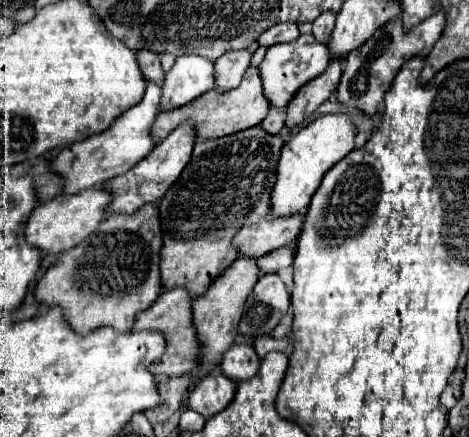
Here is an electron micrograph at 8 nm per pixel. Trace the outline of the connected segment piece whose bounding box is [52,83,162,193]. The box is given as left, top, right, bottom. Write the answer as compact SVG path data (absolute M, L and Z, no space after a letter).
M148 83L142 101L134 105L132 109L128 109L126 113L122 113L106 131L66 147L52 163L52 171L62 175L64 179L64 193L78 193L82 189L100 185L116 175L126 173L138 161L142 161L156 147L152 125L154 125L154 119L162 111L160 97L162 97L162 85Z

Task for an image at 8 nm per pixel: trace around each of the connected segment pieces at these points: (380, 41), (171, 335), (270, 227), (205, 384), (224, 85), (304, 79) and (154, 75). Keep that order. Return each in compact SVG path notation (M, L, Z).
M440 9L440 11L432 13L432 17L424 19L424 23L414 25L410 31L404 31L400 17L388 21L388 25L382 25L380 29L376 29L376 33L360 49L354 49L352 53L346 55L342 79L338 85L340 101L356 105L366 115L374 115L378 111L378 107L382 105L384 93L390 89L390 85L392 85L396 73L400 71L400 67L404 65L404 61L408 61L414 55L428 55L432 51L434 43L438 41L438 37L442 35L444 25L446 25L446 15Z
M174 287L164 291L154 303L152 307L148 307L144 313L140 313L136 317L136 325L134 331L144 331L144 329L156 329L160 333L164 333L166 337L166 353L162 357L160 363L150 365L154 375L166 375L166 377L176 377L176 375L186 375L192 373L200 363L200 341L196 335L196 327L194 327L194 313L192 313L192 297L188 295L188 291L184 287Z
M294 213L288 217L270 217L256 225L246 225L232 239L240 255L260 257L278 247L292 243L304 225L304 215Z
M222 373L206 375L200 379L198 385L190 389L188 407L208 419L220 413L232 401L234 393L236 393L236 383L224 377Z
M248 49L240 51L228 51L222 57L216 59L216 89L218 91L228 91L240 85L246 69L250 67L252 53Z
M312 33L300 35L296 41L290 41L290 43L276 43L272 47L268 47L268 53L266 53L264 61L260 63L264 95L268 97L272 107L286 107L290 103L290 99L294 97L294 93L304 83L308 83L310 79L324 73L324 69L328 67L328 61L330 61L328 47L324 43L318 43Z
M138 51L138 65L142 69L142 75L146 81L164 81L164 71L160 65L160 55L152 51Z

